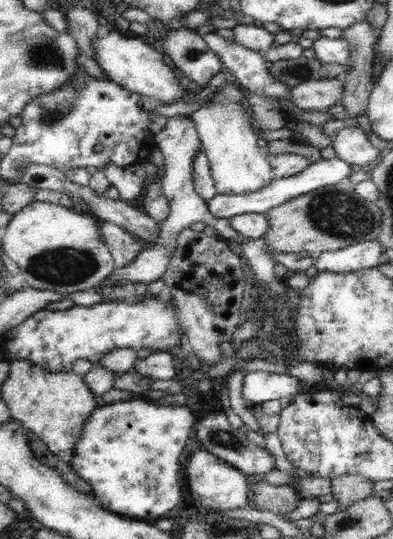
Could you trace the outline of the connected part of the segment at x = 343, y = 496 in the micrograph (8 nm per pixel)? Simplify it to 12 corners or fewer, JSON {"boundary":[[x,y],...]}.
{"boundary":[[361,474],[332,478],[337,510],[373,494],[374,482]]}

